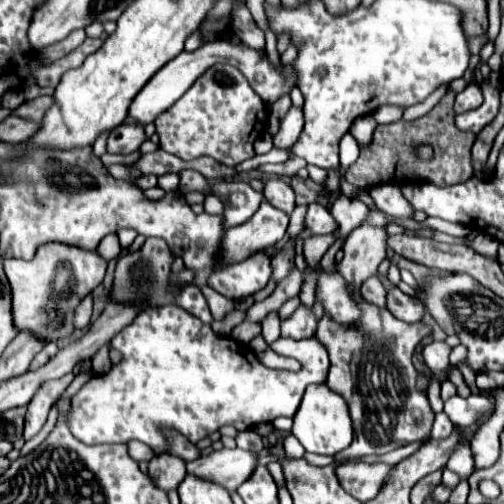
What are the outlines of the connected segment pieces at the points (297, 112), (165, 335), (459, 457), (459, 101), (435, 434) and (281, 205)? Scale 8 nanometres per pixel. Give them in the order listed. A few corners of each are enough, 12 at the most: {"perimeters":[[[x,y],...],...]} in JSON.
{"perimeters":[[[291,106],[281,120],[277,148],[291,148],[305,124],[303,110]],[[179,306],[139,312],[71,398],[83,444],[167,448],[293,416],[315,337],[273,370]],[[469,444],[455,450],[447,468],[465,482],[473,474]],[[469,84],[457,94],[455,114],[479,108],[483,102],[481,88]],[[441,412],[435,422],[429,440],[447,438],[453,430],[451,420]],[[271,176],[263,194],[287,214],[295,208],[295,192],[283,178]]]}

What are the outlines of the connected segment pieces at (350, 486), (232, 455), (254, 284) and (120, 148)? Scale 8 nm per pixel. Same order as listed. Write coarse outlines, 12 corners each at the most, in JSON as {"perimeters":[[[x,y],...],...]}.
{"perimeters":[[[349,462],[337,478],[359,502],[389,482],[393,464]],[[221,448],[187,472],[235,492],[255,470],[251,450]],[[263,251],[215,271],[209,286],[231,300],[263,290],[271,256]],[[121,124],[107,138],[109,154],[131,154],[145,142],[135,124]]]}

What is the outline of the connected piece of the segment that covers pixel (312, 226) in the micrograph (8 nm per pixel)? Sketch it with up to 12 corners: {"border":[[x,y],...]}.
{"border":[[309,204],[305,228],[315,236],[333,232],[337,222],[321,204]]}

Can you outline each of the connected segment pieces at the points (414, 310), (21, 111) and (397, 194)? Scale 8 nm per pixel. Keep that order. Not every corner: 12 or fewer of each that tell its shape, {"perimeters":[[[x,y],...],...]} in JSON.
{"perimeters":[[[399,288],[387,294],[387,308],[395,318],[417,324],[425,316],[417,298]],[[51,96],[23,102],[13,114],[39,122],[49,106]],[[397,184],[369,190],[373,202],[393,218],[413,220],[415,208]]]}

